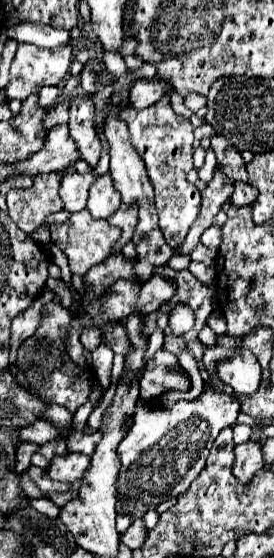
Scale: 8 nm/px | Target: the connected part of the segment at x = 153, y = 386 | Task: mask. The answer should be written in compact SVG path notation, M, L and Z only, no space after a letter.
M159 349L153 355L153 359L147 361L139 385L141 385L141 399L149 401L169 389L187 391L191 387L191 381L183 375L178 357L165 349Z

